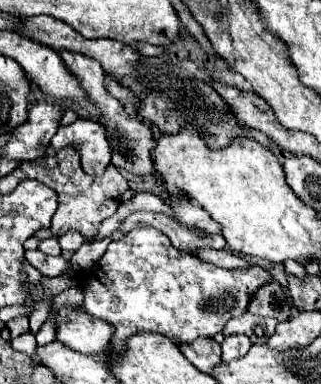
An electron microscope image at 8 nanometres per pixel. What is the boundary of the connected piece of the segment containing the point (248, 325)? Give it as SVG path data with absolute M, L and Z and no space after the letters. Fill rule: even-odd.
M248 311L244 313L244 315L240 315L240 317L234 317L234 319L230 319L228 323L226 323L226 327L224 327L224 335L232 335L232 333L242 333L242 335L248 335L254 343L264 343L272 333L274 333L274 325L276 325L276 321L272 321L272 319L266 319L266 317L260 317L260 315L250 315ZM256 325L262 325L264 327L264 337L258 337L256 333L254 333L254 329L256 329Z

